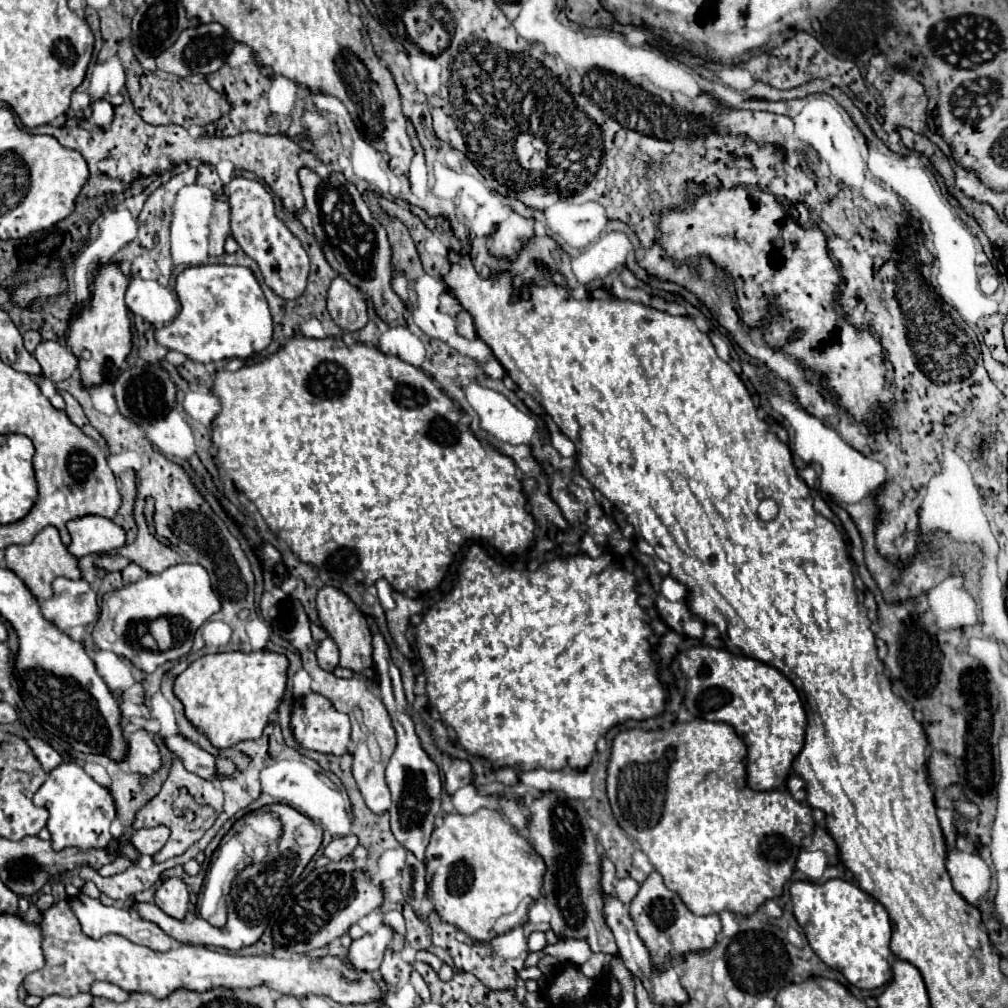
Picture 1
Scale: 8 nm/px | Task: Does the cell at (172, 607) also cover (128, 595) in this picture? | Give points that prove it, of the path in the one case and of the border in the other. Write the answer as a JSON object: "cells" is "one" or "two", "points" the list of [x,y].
{"cells":"one","points":[[151,595]]}

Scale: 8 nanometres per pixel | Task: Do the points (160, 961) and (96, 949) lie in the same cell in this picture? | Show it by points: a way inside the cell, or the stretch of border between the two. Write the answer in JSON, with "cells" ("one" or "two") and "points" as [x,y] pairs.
{"cells":"one","points":[[155,962],[129,952]]}

